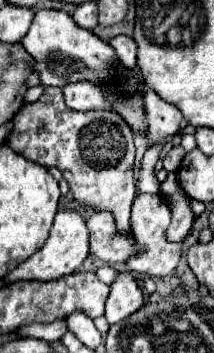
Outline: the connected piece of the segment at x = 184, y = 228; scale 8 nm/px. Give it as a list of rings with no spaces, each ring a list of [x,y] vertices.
[[[168,172],[168,178],[160,186],[160,192],[162,192],[162,196],[166,198],[166,202],[168,202],[170,210],[172,210],[172,224],[166,230],[166,238],[170,242],[180,242],[192,230],[196,216],[194,216],[194,212],[190,208],[188,198],[180,192],[178,178],[174,174],[176,172]]]

